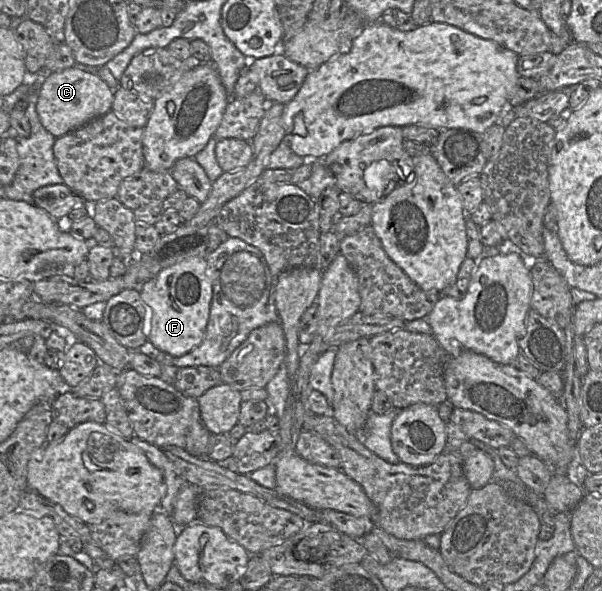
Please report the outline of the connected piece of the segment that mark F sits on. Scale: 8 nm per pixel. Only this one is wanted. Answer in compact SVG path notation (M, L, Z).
M193 257L162 269L143 284L139 293L146 307L145 335L154 347L172 357L180 357L202 342L213 295L206 259Z

